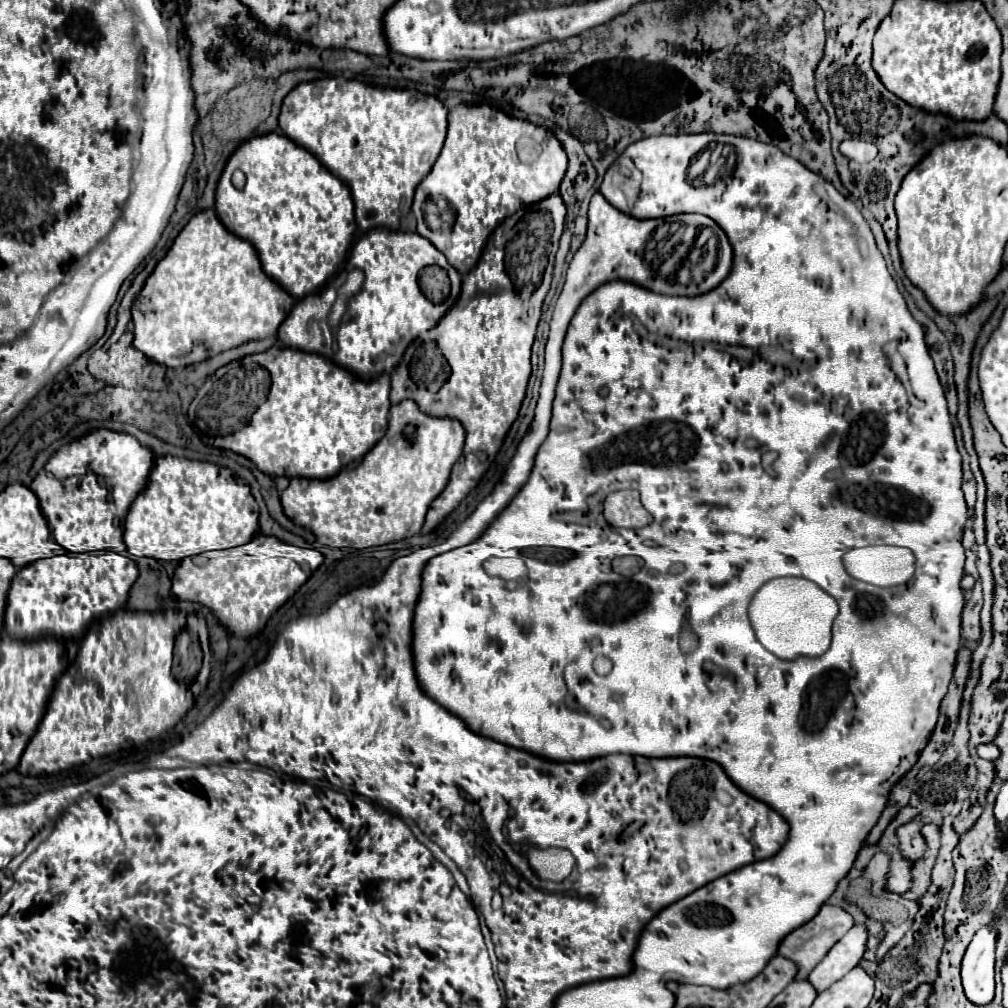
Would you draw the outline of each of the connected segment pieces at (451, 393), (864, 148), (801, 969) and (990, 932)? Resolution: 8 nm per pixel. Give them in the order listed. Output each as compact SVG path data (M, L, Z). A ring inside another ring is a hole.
M552 194L546 200L538 202L538 206L528 206L512 218L504 220L504 224L500 224L490 236L476 268L472 268L462 278L462 292L456 306L442 318L436 328L424 334L426 340L434 342L442 350L450 366L450 376L442 384L438 394L408 394L406 386L404 398L414 400L428 416L448 416L462 422L466 430L466 444L458 466L452 468L446 490L432 502L420 534L432 532L470 494L470 490L476 488L484 472L490 468L490 462L494 458L492 454L500 450L504 436L518 418L532 372L530 354L544 298L522 300L520 292L516 292L504 268L506 244L510 236L554 236L556 228L556 244L548 246L558 250L564 216L566 208L562 198L558 194ZM534 220L542 220L542 226L534 226Z
M844 140L840 144L840 152L856 162L870 162L872 158L876 158L878 148L872 142L866 140Z
M824 904L812 920L808 920L806 924L802 924L800 928L792 930L788 936L782 938L776 954L792 960L792 962L798 966L798 974L796 974L794 980L806 980L808 974L816 968L816 964L828 954L828 950L830 950L852 926L854 926L854 922L852 922L852 916L850 916L848 912L844 912L840 906Z
M984 926L976 932L962 960L966 998L978 1006L990 1004L994 998L994 946L996 932L992 926Z

